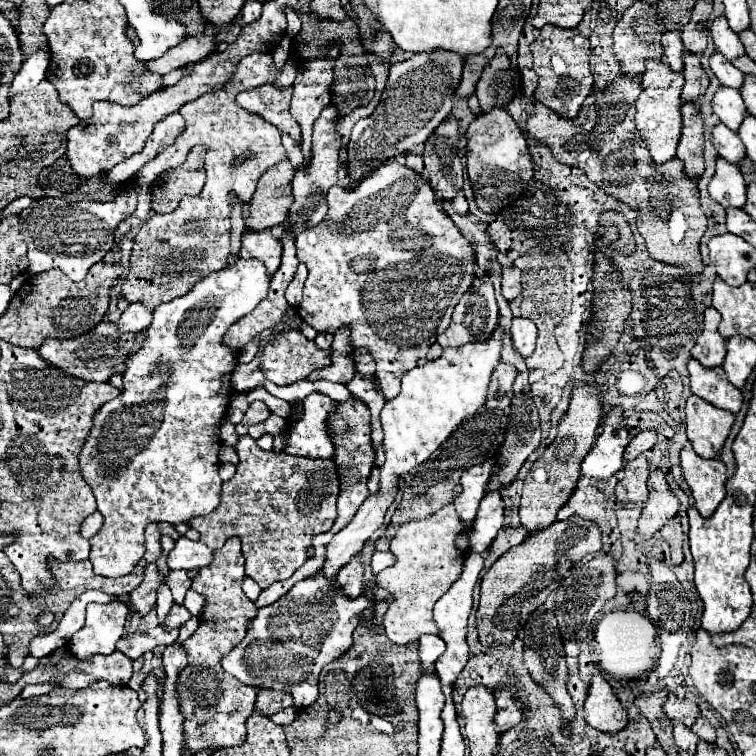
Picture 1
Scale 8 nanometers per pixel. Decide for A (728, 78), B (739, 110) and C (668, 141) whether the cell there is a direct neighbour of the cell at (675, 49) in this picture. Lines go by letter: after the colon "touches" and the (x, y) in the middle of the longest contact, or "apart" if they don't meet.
A: apart
B: apart
C: touches (670, 67)

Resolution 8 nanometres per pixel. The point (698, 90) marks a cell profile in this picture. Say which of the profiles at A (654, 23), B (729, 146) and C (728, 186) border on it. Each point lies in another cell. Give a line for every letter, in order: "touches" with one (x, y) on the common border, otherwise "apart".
A: apart
B: apart
C: apart

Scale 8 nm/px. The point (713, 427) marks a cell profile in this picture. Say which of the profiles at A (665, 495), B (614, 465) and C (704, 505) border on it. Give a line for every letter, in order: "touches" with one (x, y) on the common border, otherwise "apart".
A: apart
B: apart
C: touches (700, 455)

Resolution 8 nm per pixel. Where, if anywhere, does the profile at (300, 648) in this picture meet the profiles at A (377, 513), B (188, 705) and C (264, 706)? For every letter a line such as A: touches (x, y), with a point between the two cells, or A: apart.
A: touches (325, 577)
B: touches (235, 647)
C: touches (280, 691)

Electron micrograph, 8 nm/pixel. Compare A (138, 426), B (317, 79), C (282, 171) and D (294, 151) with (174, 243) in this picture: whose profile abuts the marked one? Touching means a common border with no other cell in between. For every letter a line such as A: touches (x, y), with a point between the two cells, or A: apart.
A: touches (191, 287)
B: touches (296, 76)
C: touches (265, 171)
D: touches (283, 146)

